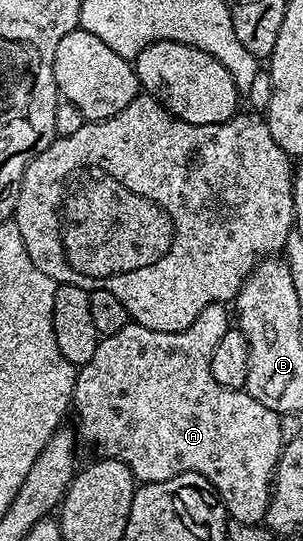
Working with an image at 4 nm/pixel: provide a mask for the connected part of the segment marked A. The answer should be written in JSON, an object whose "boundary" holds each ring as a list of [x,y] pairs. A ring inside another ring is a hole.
{"boundary":[[[209,305],[196,315],[196,319],[182,333],[157,333],[143,325],[127,323],[116,331],[116,335],[108,335],[99,340],[96,347],[96,355],[87,365],[78,369],[78,378],[72,398],[73,416],[78,416],[78,425],[76,424],[76,433],[79,438],[82,437],[90,445],[95,445],[99,449],[101,456],[106,459],[122,461],[132,471],[135,482],[145,483],[147,481],[163,481],[172,479],[181,473],[199,473],[208,479],[208,483],[218,494],[222,504],[226,506],[226,512],[230,521],[239,521],[241,524],[258,525],[265,518],[266,509],[270,506],[270,495],[272,492],[272,482],[274,479],[274,468],[278,466],[278,457],[282,454],[284,436],[282,437],[283,418],[279,414],[268,411],[264,403],[256,403],[252,395],[245,391],[237,389],[225,389],[212,379],[212,351],[216,351],[216,343],[232,328],[232,317],[226,314],[227,306]]]}

